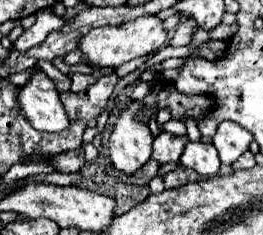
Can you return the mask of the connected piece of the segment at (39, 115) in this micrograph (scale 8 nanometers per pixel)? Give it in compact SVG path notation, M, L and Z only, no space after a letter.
M35 68L29 82L19 88L17 102L35 130L61 132L69 126L69 118L61 106L55 84L41 68Z

